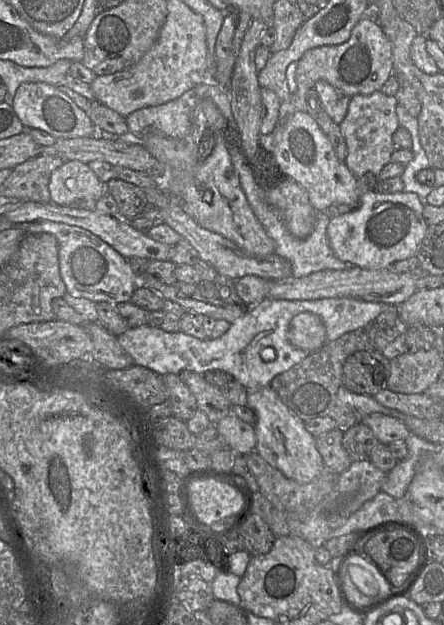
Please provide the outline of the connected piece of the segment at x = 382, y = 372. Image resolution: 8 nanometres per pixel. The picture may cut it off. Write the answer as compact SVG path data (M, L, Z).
M357 351L345 360L342 383L350 392L374 396L387 388L389 374L390 360L381 352Z

